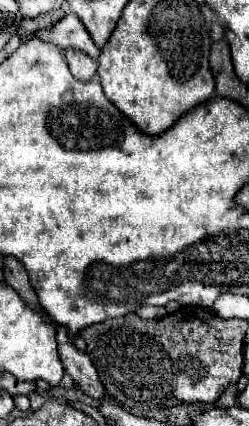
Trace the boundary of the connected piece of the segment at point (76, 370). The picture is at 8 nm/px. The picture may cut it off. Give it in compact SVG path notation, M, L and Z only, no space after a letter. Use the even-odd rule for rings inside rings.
M63 327L57 329L57 345L59 345L59 355L63 361L63 367L73 377L77 389L81 389L85 395L89 395L95 401L101 399L105 389L97 375L97 369L93 367L87 353L81 353L75 349L71 337L67 337Z

